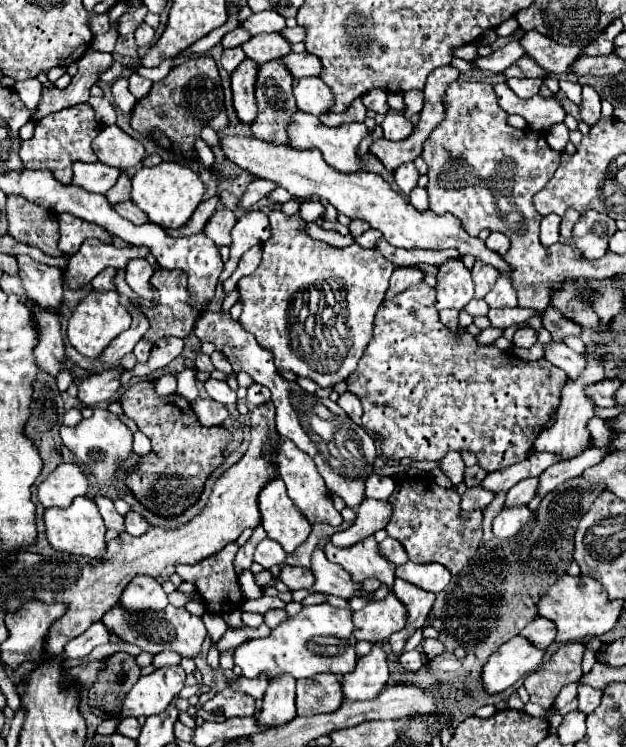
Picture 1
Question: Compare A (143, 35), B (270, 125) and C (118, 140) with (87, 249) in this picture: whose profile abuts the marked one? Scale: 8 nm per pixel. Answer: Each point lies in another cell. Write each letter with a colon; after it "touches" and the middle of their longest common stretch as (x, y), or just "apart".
A: apart
B: apart
C: apart

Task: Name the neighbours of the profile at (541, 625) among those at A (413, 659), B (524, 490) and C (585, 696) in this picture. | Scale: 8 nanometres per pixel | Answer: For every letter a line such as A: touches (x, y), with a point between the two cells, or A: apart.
A: apart
B: apart
C: apart

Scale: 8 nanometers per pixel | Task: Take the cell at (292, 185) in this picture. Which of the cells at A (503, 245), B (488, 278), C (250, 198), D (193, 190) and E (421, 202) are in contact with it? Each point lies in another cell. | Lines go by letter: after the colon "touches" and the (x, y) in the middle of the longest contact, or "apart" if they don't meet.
A: touches (492, 250)
B: touches (489, 264)
C: touches (269, 180)
D: apart
E: touches (415, 208)

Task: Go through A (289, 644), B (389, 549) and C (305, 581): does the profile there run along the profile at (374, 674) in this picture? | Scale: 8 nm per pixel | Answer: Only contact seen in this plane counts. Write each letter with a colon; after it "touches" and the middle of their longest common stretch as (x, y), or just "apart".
A: touches (352, 670)
B: apart
C: apart

